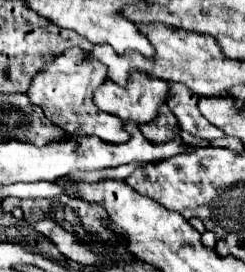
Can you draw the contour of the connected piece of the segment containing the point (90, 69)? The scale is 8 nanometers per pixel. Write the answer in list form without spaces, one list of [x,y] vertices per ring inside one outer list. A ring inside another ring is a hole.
[[[73,47],[61,53],[41,73],[37,73],[27,95],[31,103],[43,107],[45,115],[55,125],[59,125],[71,135],[95,135],[107,143],[125,143],[125,139],[129,139],[129,133],[125,131],[123,121],[117,119],[117,115],[99,111],[99,107],[93,103],[93,91],[105,81],[107,81],[105,65],[89,59],[83,49]]]

